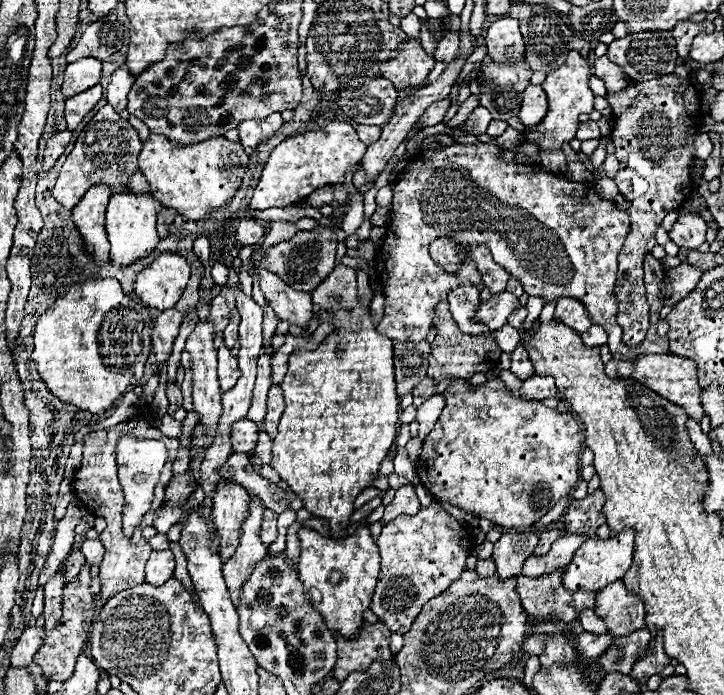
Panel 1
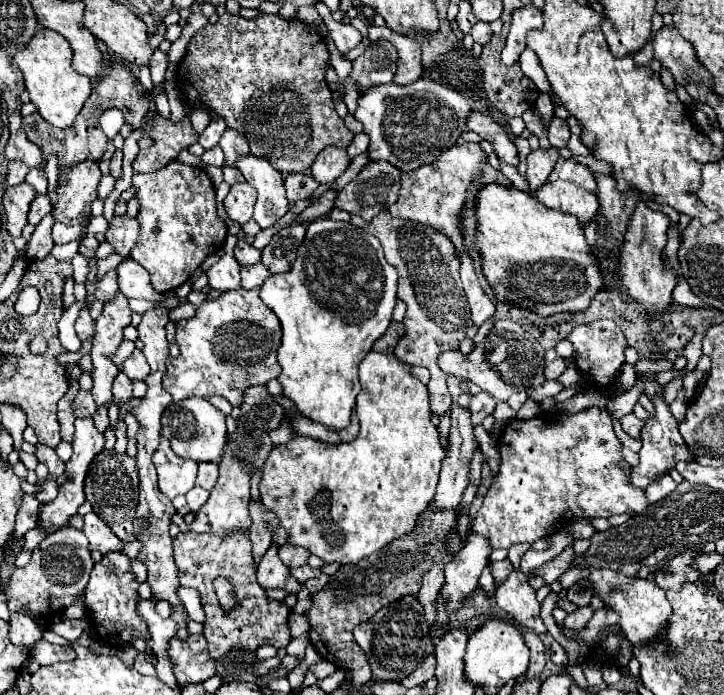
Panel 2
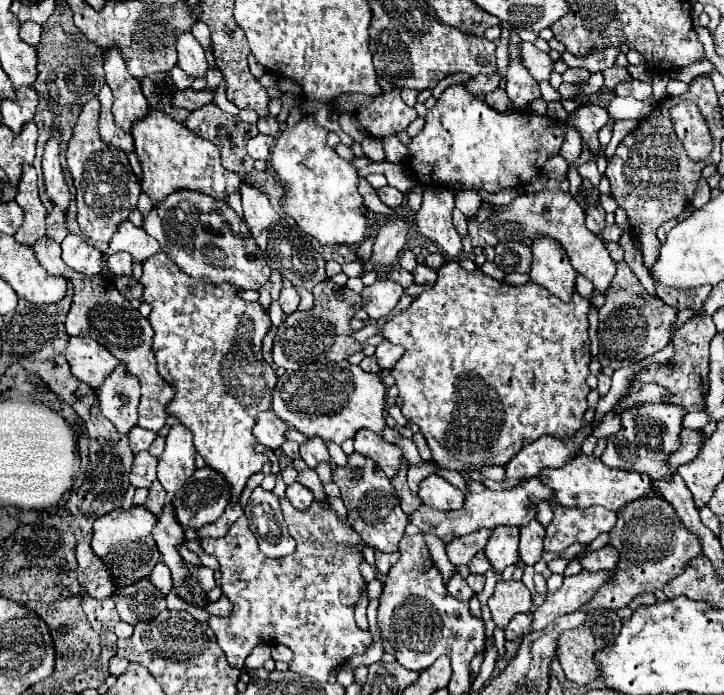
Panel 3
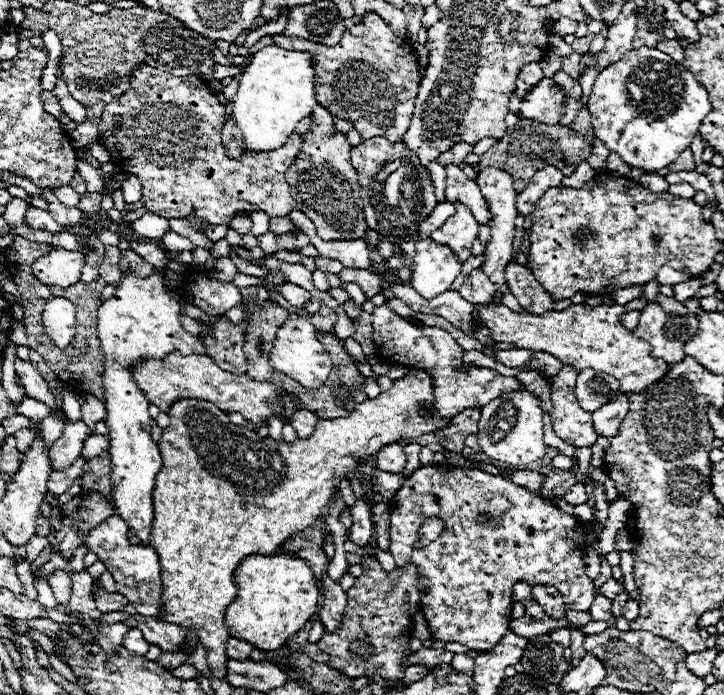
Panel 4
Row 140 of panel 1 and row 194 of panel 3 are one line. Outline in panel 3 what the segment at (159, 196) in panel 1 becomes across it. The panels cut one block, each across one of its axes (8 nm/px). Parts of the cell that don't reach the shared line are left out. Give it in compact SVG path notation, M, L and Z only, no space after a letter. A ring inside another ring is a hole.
M152 110L144 120L136 122L132 128L132 136L136 142L136 156L142 164L142 190L152 200L152 206L156 208L168 194L176 190L194 190L202 194L210 194L218 202L228 204L228 196L232 192L240 190L240 176L234 172L228 172L220 164L220 150L192 134L184 124L172 120L166 114L160 114L158 110Z

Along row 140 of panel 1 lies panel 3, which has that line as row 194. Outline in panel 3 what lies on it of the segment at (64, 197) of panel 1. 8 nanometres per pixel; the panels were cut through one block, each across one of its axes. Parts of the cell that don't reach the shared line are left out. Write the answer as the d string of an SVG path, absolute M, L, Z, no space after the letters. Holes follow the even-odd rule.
M92 98L84 104L80 118L74 126L74 134L66 148L66 164L70 168L74 186L76 186L76 204L78 204L78 226L82 236L94 240L94 242L110 242L112 234L116 232L116 226L120 222L128 220L128 214L136 208L138 196L140 196L140 182L134 176L128 156L104 144L98 136L98 114L100 114L100 102L98 98Z

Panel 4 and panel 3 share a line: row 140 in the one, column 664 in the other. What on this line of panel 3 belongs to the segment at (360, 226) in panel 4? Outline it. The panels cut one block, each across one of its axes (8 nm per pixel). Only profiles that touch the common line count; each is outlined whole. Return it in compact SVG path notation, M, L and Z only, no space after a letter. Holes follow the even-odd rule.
M618 262L616 276L606 290L606 302L598 310L598 316L600 316L598 326L600 364L616 370L660 352L672 338L678 310L674 306L664 304L658 296L648 294L646 288L636 278L636 274L628 268L628 264Z

